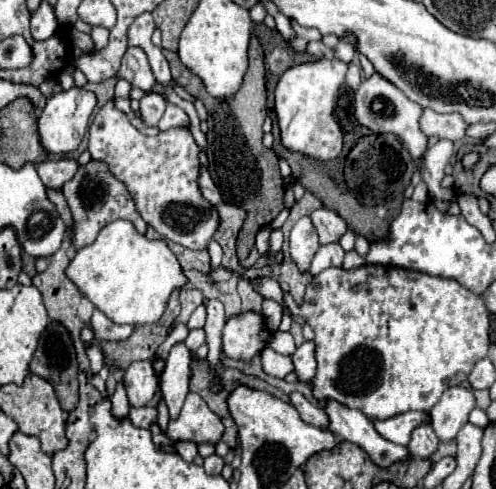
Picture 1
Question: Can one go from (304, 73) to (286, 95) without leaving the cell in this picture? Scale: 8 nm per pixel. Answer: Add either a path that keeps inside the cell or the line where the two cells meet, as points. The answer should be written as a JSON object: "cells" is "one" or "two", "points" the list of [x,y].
{"cells":"one","points":[[299,86]]}

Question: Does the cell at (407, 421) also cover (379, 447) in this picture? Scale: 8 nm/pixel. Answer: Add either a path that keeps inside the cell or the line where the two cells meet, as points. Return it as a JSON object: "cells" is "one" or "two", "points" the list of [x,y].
{"cells":"two","points":[[372,421],[375,430],[377,430],[377,432],[383,438],[386,438],[387,440],[394,442],[395,444],[406,446]]}

